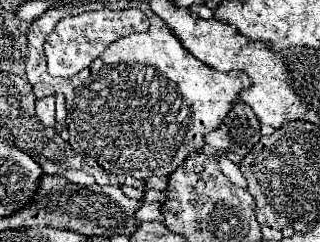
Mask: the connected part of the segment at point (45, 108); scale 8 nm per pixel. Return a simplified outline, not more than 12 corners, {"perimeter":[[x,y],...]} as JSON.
{"perimeter":[[54,96],[36,100],[36,114],[44,126],[54,126]]}

